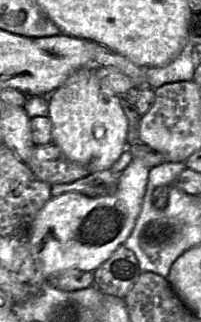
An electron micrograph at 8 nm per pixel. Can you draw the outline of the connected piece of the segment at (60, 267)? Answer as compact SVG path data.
M132 156L113 193L88 197L70 192L51 197L36 215L30 230L30 248L39 277L49 279L70 269L94 272L106 262L135 225L150 169L140 158Z

